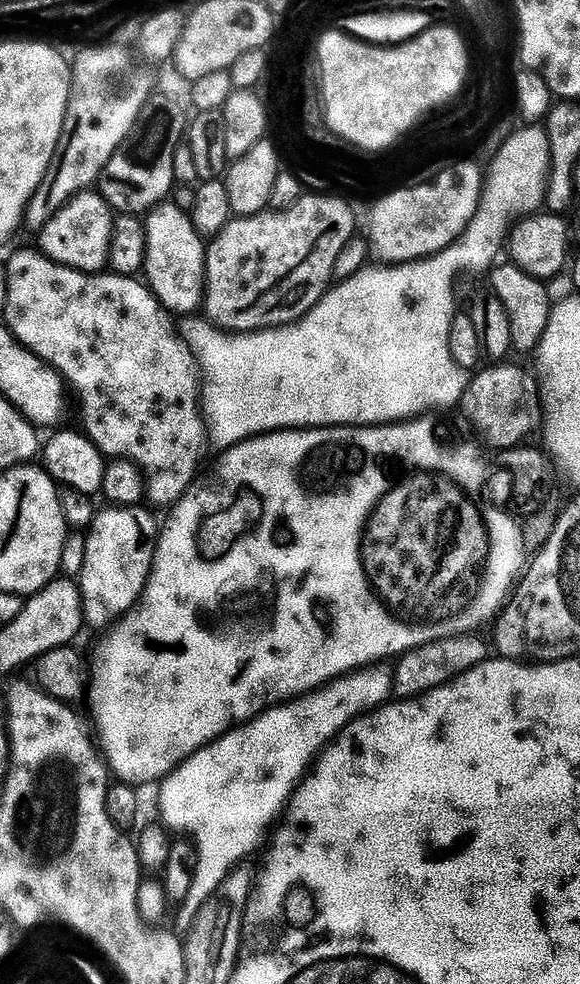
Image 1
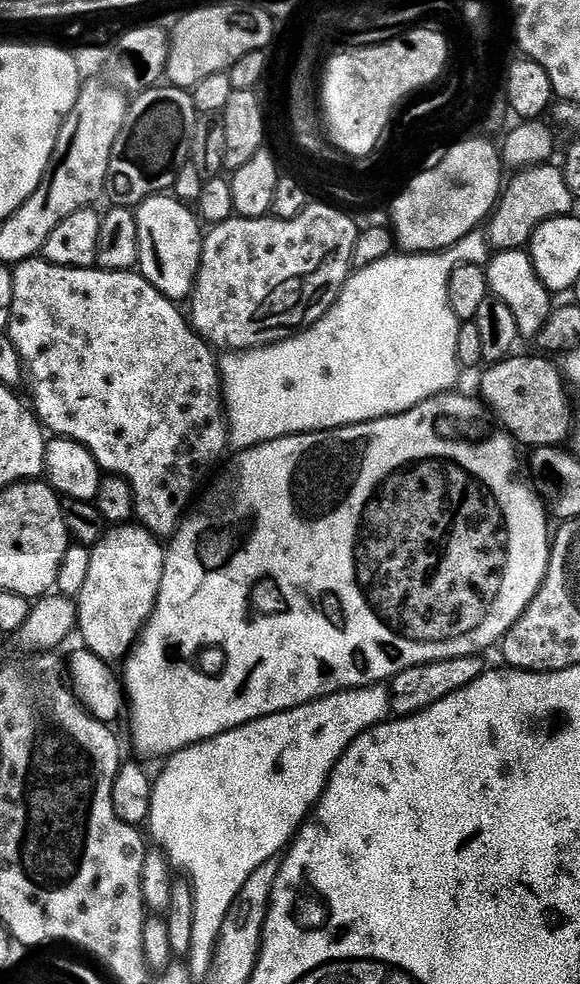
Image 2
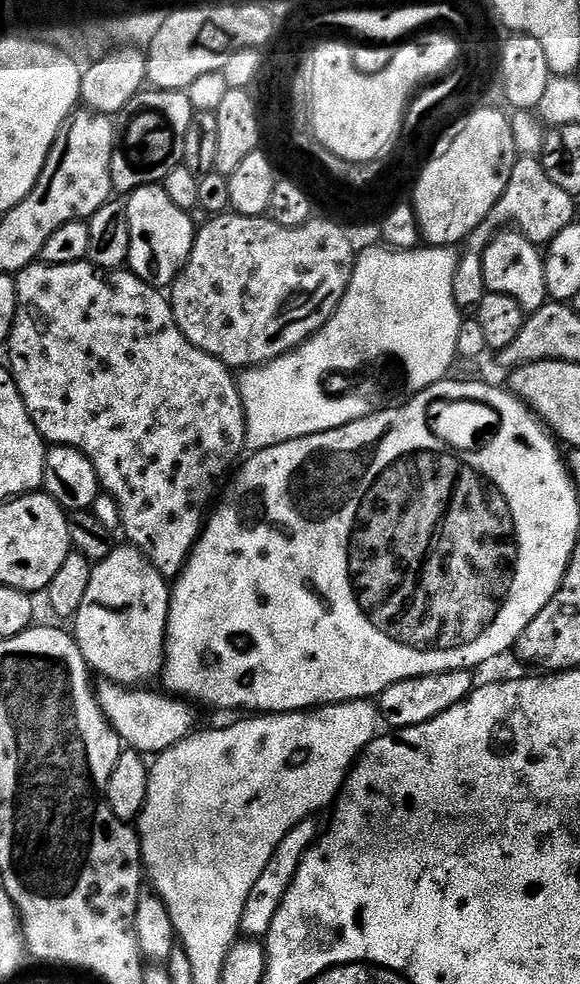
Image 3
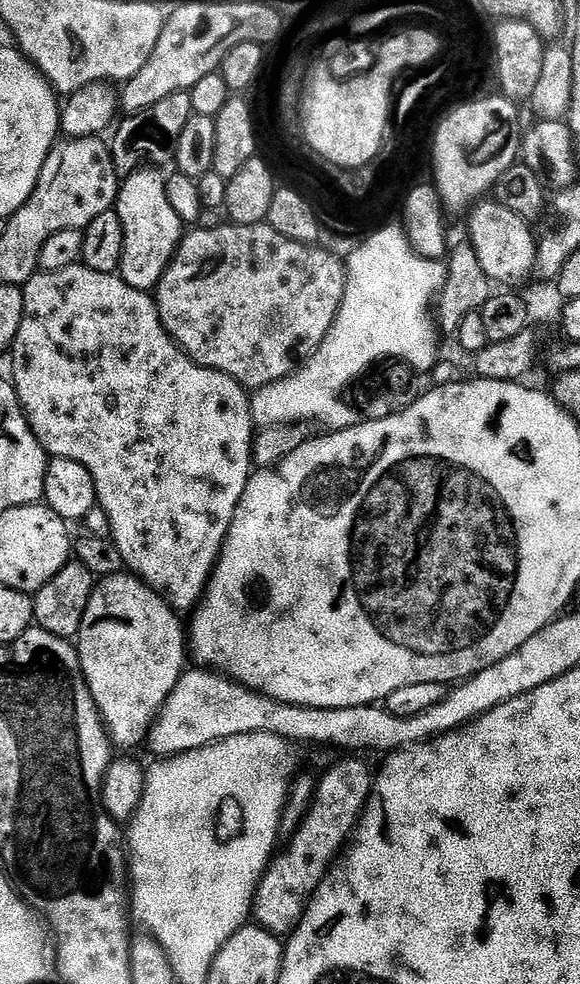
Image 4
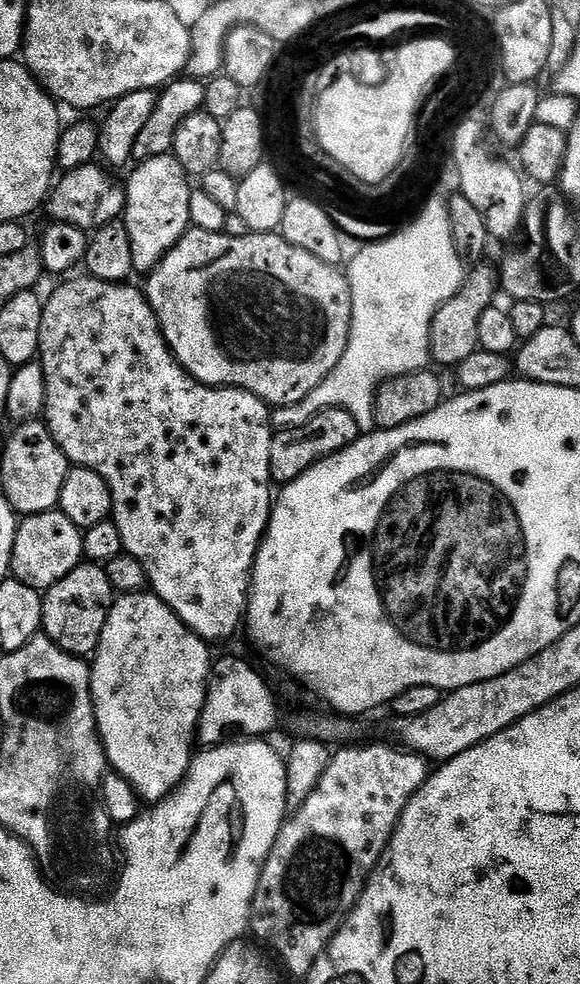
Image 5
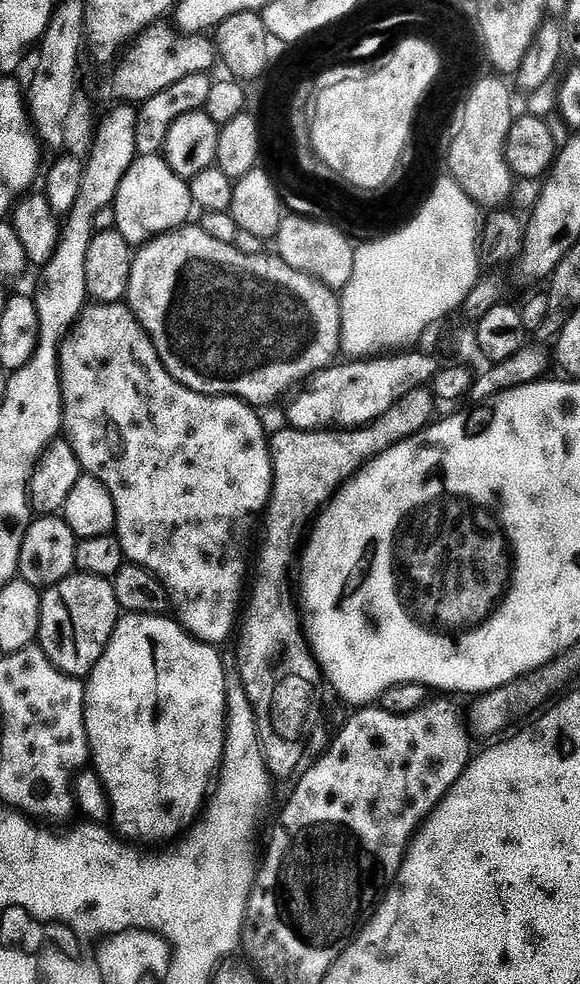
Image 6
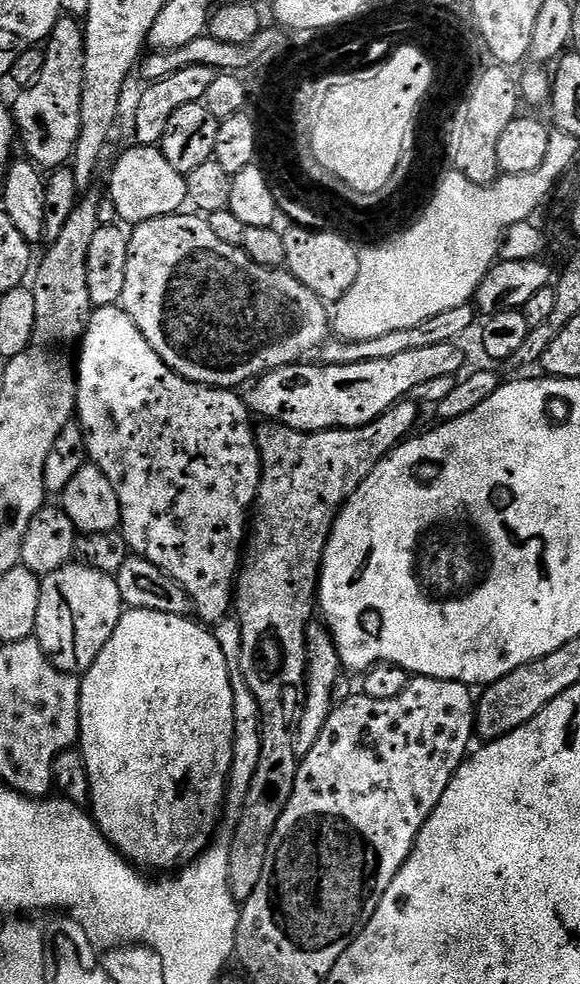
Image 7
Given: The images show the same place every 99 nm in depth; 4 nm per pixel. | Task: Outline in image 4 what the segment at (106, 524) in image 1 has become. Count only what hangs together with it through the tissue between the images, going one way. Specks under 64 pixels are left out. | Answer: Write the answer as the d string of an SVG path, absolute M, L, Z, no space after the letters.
M136 574L105 576L92 589L92 598L80 627L78 651L96 707L100 709L111 739L119 747L121 744L124 750L132 750L128 748L136 748L143 740L145 743L149 739L150 729L186 671L190 648L186 643L185 625L184 628L180 625L179 618L177 609L156 588Z

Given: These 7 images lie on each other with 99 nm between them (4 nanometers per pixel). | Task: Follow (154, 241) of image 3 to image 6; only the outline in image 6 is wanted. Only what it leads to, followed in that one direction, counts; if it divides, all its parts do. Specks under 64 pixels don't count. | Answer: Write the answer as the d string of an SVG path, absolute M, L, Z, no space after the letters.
M158 154L139 155L131 164L125 178L119 184L118 194L112 203L114 210L114 228L122 234L133 248L141 247L155 236L163 235L175 228L183 227L194 212L195 204L190 198L188 183L173 172L168 162Z

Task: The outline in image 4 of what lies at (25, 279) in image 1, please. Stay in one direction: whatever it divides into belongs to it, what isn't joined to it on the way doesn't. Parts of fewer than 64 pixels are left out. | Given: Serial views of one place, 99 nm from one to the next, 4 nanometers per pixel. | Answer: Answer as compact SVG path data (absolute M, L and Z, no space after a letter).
M81 262L62 270L37 271L22 287L24 318L14 348L15 351L20 351L24 372L14 376L14 383L32 428L40 437L44 451L49 457L61 456L90 469L96 482L99 507L101 509L104 507L109 518L112 519L113 532L110 532L110 536L116 541L118 550L122 550L125 565L163 593L173 608L181 613L188 611L191 613L204 599L204 591L208 589L212 571L220 561L220 551L228 540L228 531L254 471L252 459L254 421L249 393L244 385L238 383L230 374L207 368L197 360L193 360L166 329L164 317L161 316L155 299L147 291L128 285L120 274L100 273Z

